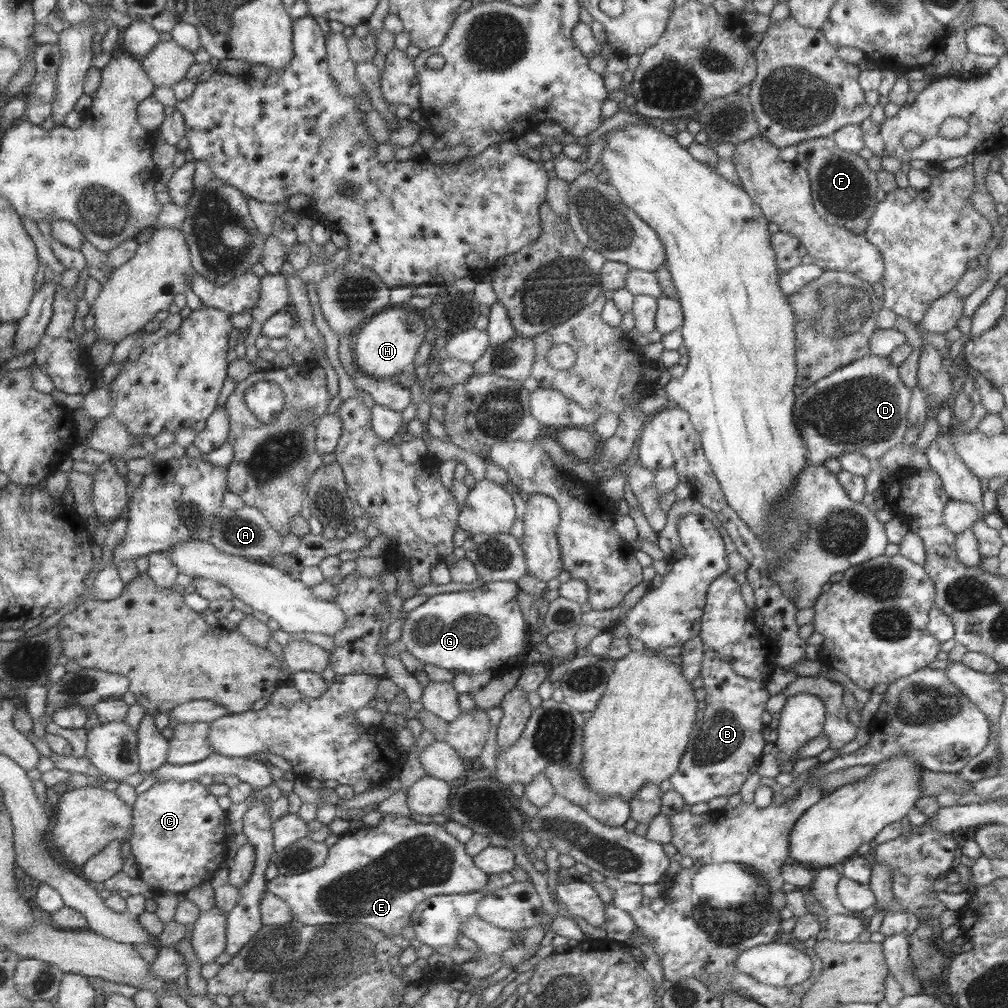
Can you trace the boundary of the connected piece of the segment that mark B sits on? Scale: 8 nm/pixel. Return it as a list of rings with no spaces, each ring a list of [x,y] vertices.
[[[713,649],[704,651],[699,677],[706,692],[703,716],[694,722],[685,752],[675,772],[668,776],[670,788],[690,805],[708,802],[715,796],[739,793],[741,784],[750,774],[749,767],[762,756],[761,748],[766,742],[761,733],[765,726],[761,714],[770,698],[765,681],[735,674],[729,661],[720,659]]]

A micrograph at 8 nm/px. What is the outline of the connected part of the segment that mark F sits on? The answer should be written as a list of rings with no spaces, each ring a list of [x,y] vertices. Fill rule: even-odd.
[[[831,136],[802,140],[795,145],[795,148],[797,151],[795,163],[807,169],[808,172],[810,195],[817,216],[828,224],[862,235],[878,203],[875,199],[878,188],[876,172],[869,170],[866,160],[859,157],[857,153],[840,149]]]

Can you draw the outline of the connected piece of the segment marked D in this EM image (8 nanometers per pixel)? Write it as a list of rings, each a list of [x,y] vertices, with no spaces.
[[[871,356],[871,358],[854,360],[853,363],[836,368],[831,374],[828,374],[822,379],[816,380],[813,384],[806,386],[805,392],[796,396],[796,399],[794,400],[793,420],[795,420],[795,426],[799,428],[801,438],[803,438],[803,442],[805,442],[805,450],[807,450],[805,458],[807,458],[807,463],[809,465],[822,465],[827,459],[839,458],[839,456],[843,456],[843,454],[847,453],[858,453],[869,460],[879,459],[887,450],[902,443],[903,435],[906,433],[907,409],[910,401],[910,394],[910,389],[907,388],[899,378],[898,366],[895,366],[889,357],[872,358]]]

